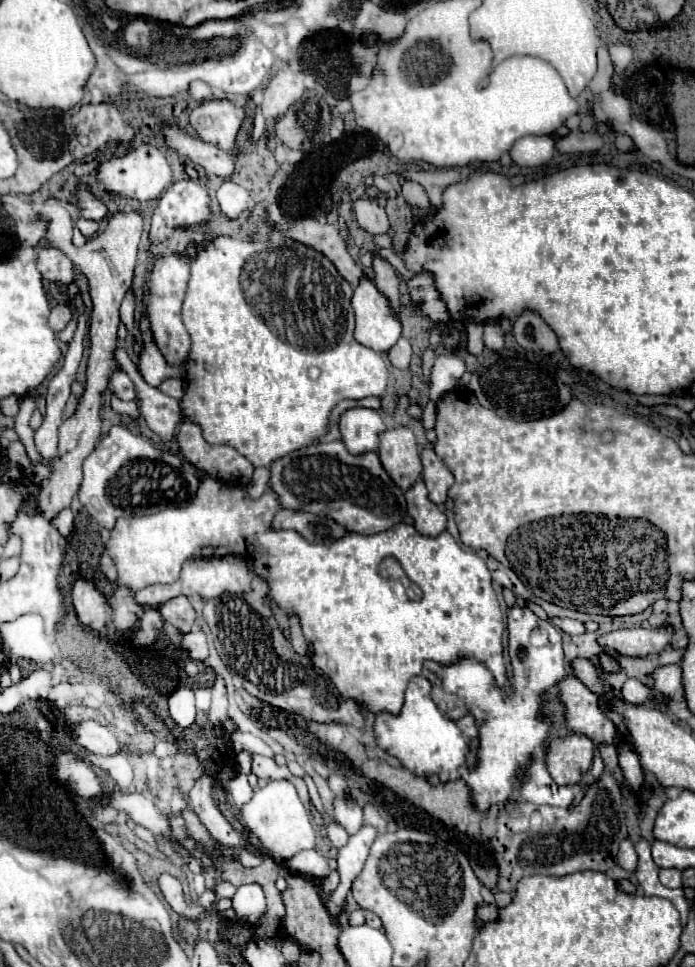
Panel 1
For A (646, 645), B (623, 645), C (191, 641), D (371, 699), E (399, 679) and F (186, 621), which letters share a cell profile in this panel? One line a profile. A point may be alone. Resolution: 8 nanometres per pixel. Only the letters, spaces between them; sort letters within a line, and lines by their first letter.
A B
C
D E
F

